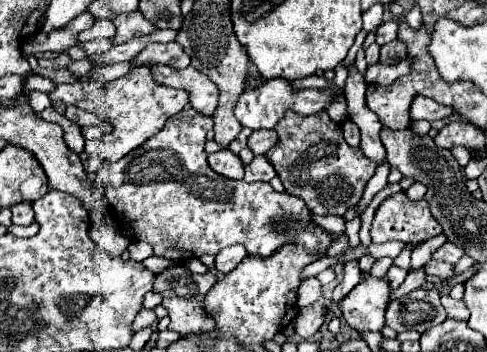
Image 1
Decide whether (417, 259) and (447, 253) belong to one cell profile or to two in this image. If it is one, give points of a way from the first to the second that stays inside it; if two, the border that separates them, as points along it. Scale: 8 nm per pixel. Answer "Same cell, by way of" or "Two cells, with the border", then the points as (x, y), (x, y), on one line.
Two cells, with the border (431, 261), (432, 254), (438, 248), (440, 248), (440, 246), (443, 246), (447, 241)

